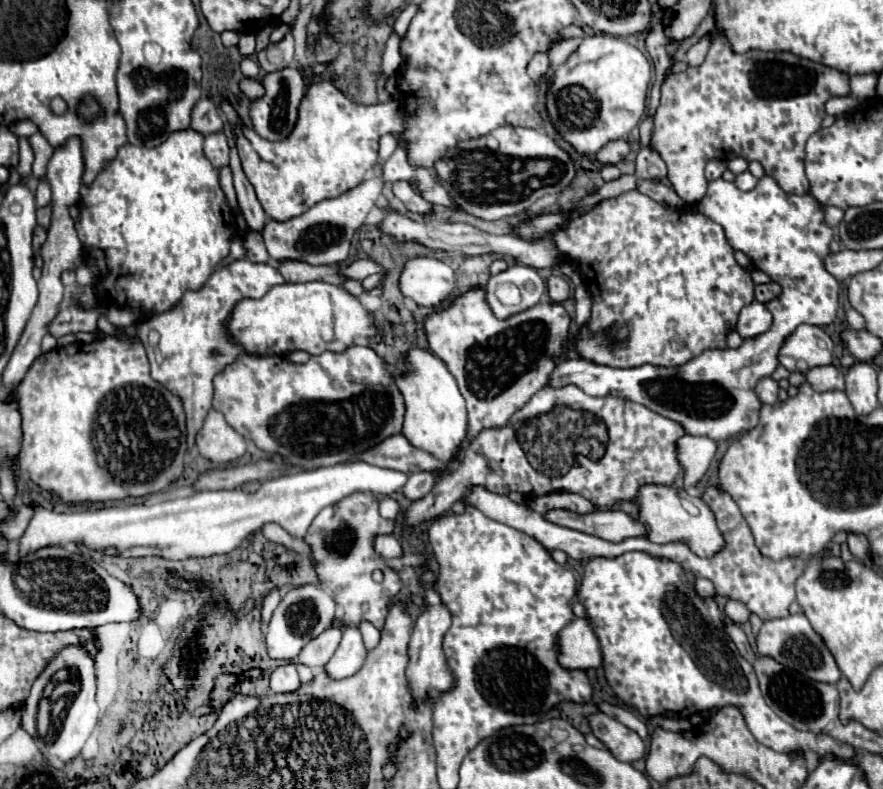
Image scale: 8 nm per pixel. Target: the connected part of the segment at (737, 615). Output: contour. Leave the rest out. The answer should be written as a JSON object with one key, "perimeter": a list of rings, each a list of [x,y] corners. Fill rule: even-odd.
{"perimeter":[[[730,599],[730,601],[726,603],[726,617],[728,617],[730,621],[734,621],[734,623],[746,623],[748,617],[750,617],[750,611],[746,609],[744,603]]]}

